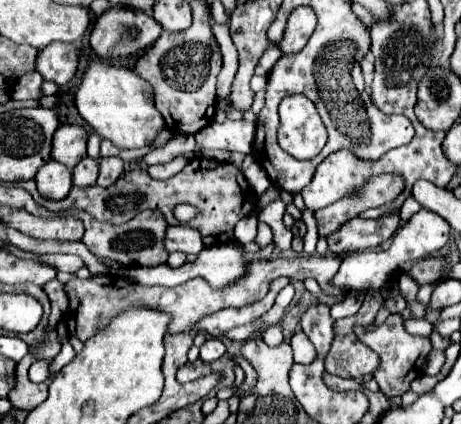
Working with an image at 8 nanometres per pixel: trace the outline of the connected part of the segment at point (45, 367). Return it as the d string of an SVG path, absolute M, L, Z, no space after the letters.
M38 360L30 366L30 380L32 382L46 382L48 376L50 376L50 366L52 366L52 360Z

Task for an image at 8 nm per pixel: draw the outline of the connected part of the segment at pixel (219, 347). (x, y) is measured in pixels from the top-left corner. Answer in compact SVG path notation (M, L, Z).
M208 338L208 340L200 346L200 358L202 358L204 362L214 362L214 360L218 360L218 358L224 356L224 354L226 354L226 346L224 346L224 342L218 340L218 338Z

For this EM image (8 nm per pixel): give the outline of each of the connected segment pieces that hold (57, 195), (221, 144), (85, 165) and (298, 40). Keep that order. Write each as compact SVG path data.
M50 160L50 162L46 162L38 170L38 174L36 174L34 180L38 184L38 192L44 198L62 200L70 192L72 170L66 168L64 164L60 164L60 162L56 162L56 160Z
M226 120L222 124L212 122L196 134L196 142L202 150L230 150L250 154L254 144L256 124L246 120Z
M84 156L78 166L74 168L74 184L76 186L92 186L96 184L96 178L98 178L98 160L90 158L90 156Z
M298 6L296 10L292 10L284 30L284 38L276 46L280 48L282 54L294 54L306 46L314 28L316 28L314 10L310 6Z

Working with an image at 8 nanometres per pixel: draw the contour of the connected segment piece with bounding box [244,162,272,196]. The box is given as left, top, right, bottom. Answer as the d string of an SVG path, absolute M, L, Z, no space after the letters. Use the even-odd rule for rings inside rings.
M254 162L252 166L248 166L246 168L246 172L244 172L244 176L246 176L246 180L248 180L248 184L254 188L254 192L260 196L260 194L264 194L266 192L266 188L272 184L270 182L270 178L268 178L268 174L266 174L266 170L258 164L258 162Z

